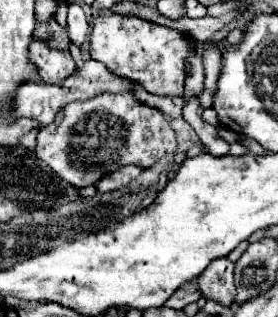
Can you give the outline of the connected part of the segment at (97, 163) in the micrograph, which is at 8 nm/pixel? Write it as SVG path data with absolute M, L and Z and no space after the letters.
M104 93L90 101L82 101L82 103L74 101L66 105L50 125L42 127L36 139L36 157L44 161L60 179L72 183L78 189L96 185L104 175L114 173L124 165L138 165L142 169L148 169L174 151L176 151L176 137L166 117L156 107L140 103L130 93L124 95Z

